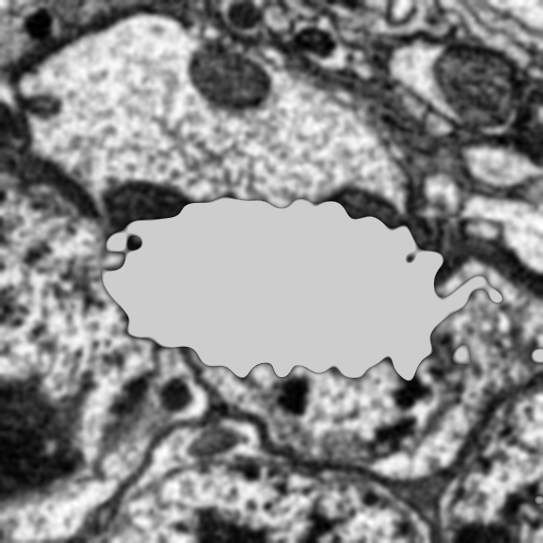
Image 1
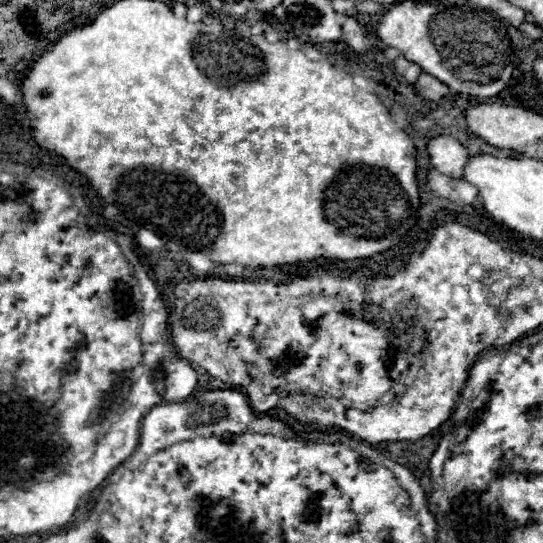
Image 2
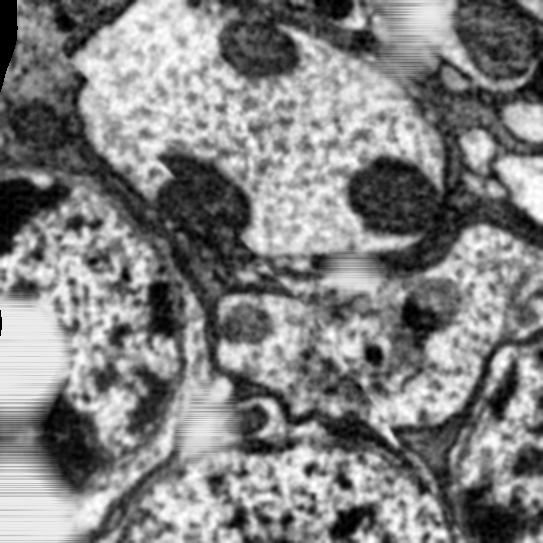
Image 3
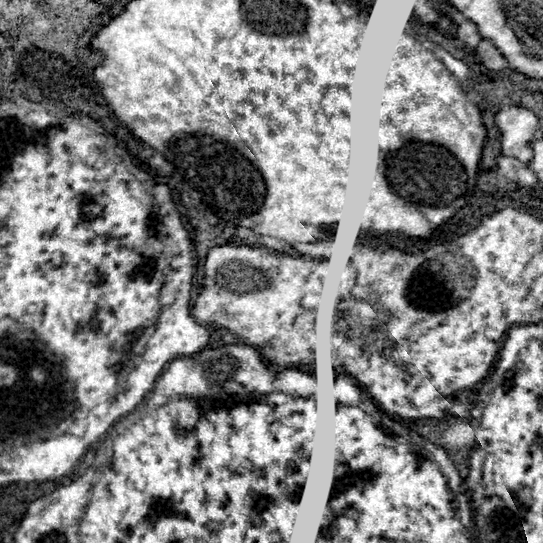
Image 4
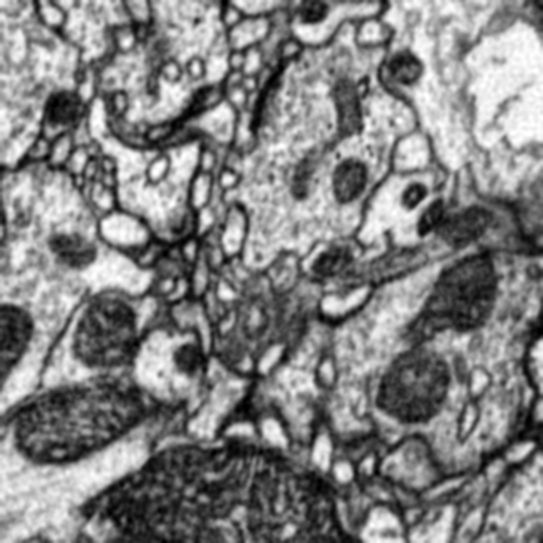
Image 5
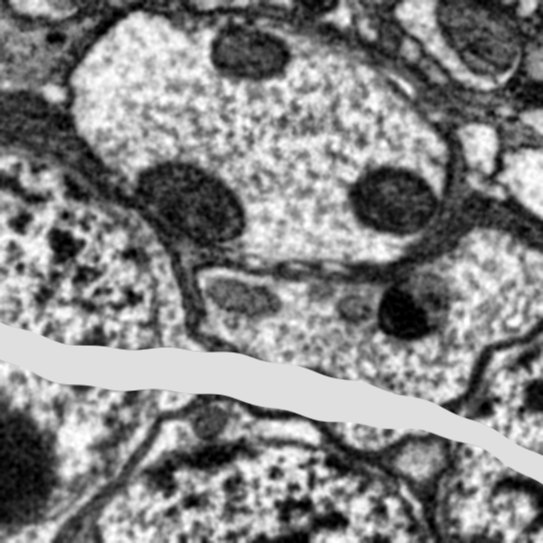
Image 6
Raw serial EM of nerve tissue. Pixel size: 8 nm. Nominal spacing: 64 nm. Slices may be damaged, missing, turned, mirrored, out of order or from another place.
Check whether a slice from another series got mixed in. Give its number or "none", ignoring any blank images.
5

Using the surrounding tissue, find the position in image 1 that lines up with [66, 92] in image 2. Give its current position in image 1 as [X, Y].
[73, 106]

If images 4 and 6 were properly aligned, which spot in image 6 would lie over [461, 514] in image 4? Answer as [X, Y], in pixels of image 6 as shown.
[424, 542]

